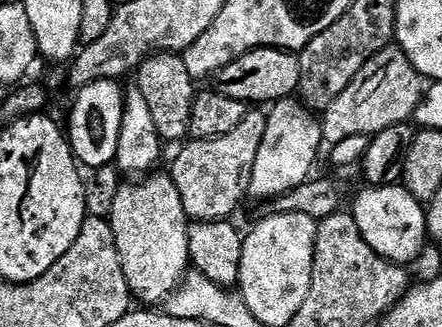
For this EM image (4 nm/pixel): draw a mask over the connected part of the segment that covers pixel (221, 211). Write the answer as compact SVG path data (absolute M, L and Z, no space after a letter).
M251 109L233 133L225 133L225 137L216 139L191 139L178 148L179 156L172 161L169 174L181 195L188 220L218 223L232 218L231 214L238 209L239 202L248 198L253 161L257 161L257 149L261 149L266 124L266 114L262 110Z

